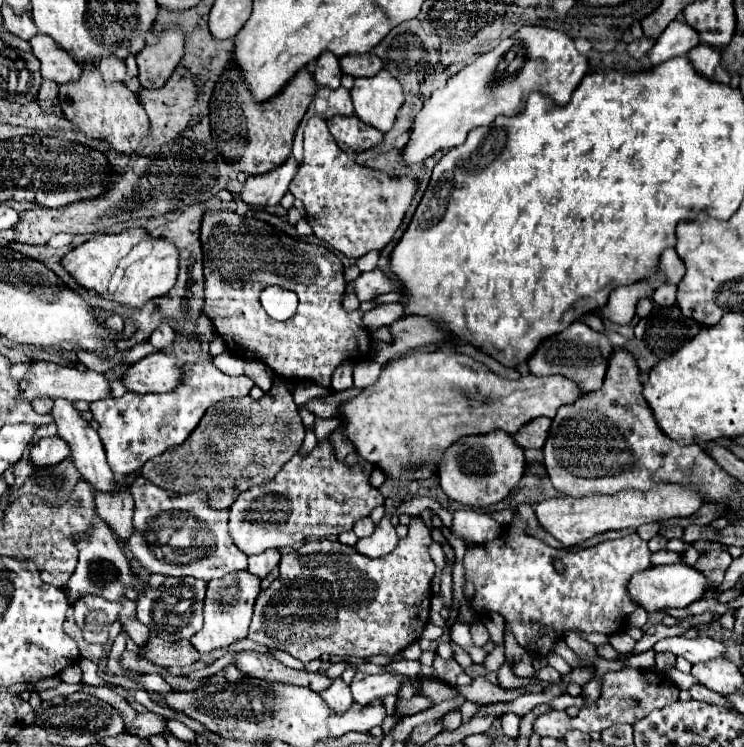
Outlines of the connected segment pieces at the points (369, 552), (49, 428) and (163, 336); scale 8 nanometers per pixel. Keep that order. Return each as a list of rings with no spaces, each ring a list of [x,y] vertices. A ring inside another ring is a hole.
[[[382,520],[374,534],[368,536],[368,538],[362,538],[358,540],[356,548],[360,550],[360,554],[368,556],[368,558],[378,558],[378,556],[386,556],[390,554],[396,546],[398,546],[398,534],[396,534],[396,528],[390,524],[390,520]]]
[[[54,423],[43,425],[38,428],[36,434],[34,434],[32,438],[32,442],[30,442],[30,446],[34,446],[38,440],[45,437],[52,437],[57,435],[57,426]]]
[[[160,324],[160,326],[154,330],[154,334],[150,336],[148,342],[150,342],[154,348],[158,348],[158,350],[166,350],[166,348],[170,348],[172,342],[174,342],[174,330],[170,328],[170,324]]]

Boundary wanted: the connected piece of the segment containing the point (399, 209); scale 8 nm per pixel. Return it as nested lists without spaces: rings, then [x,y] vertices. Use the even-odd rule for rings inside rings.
[[[310,118],[304,128],[304,160],[290,182],[290,192],[304,202],[314,234],[348,258],[360,258],[370,250],[382,250],[400,228],[418,180],[412,176],[388,176],[354,162],[346,164],[346,152],[336,146],[324,118]]]

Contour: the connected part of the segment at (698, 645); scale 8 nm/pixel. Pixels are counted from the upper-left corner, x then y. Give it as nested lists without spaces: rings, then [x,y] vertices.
[[[684,636],[666,638],[666,640],[656,642],[654,648],[656,648],[656,652],[672,652],[674,656],[682,656],[690,664],[698,664],[698,662],[706,662],[710,658],[726,656],[724,646],[708,636],[702,636],[702,638],[684,638]]]

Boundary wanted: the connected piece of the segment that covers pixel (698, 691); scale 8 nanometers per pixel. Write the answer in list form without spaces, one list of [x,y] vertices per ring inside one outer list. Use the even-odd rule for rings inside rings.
[[[694,684],[694,686],[688,688],[688,692],[690,692],[690,696],[692,696],[694,700],[706,700],[706,702],[712,702],[712,704],[722,704],[722,706],[726,706],[726,704],[724,704],[726,700],[724,700],[720,694],[712,692],[712,690],[706,690],[704,686]]]

